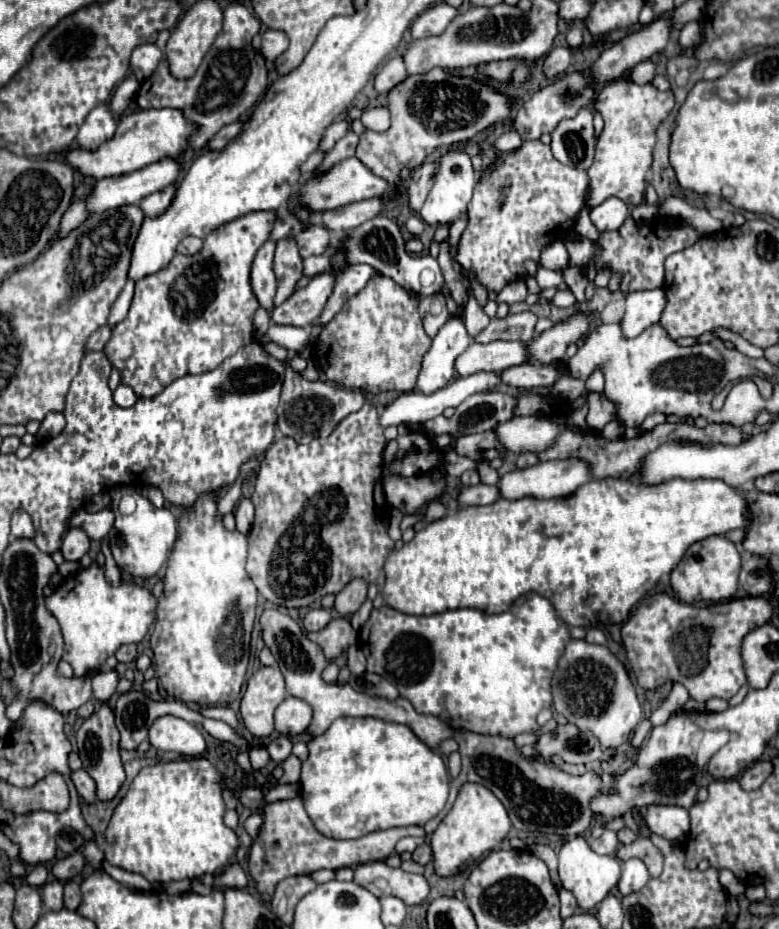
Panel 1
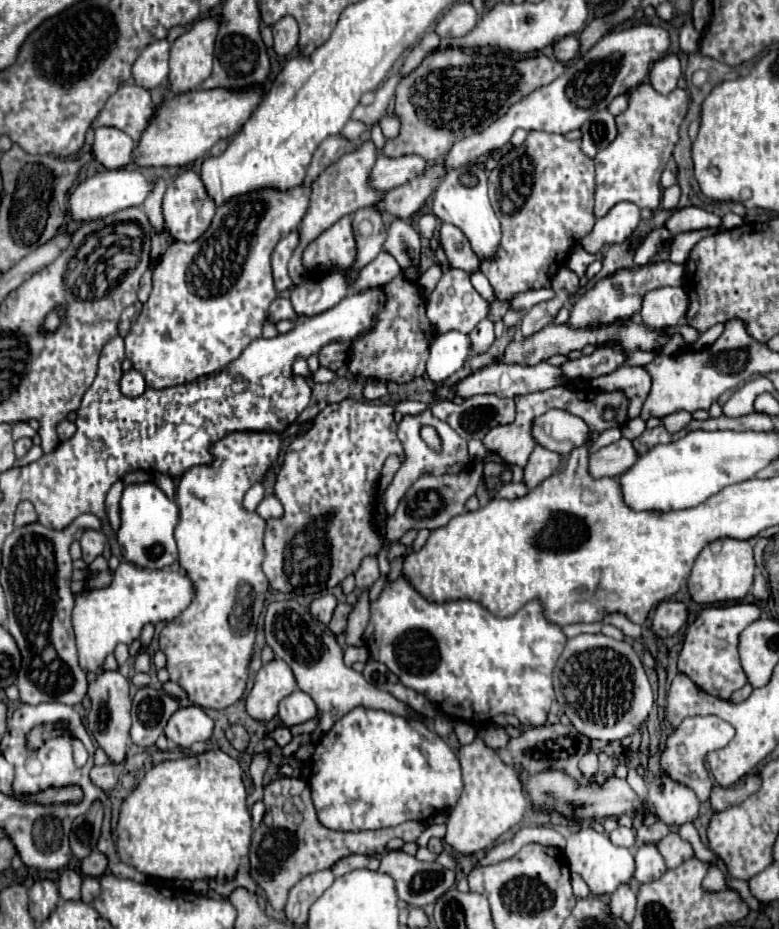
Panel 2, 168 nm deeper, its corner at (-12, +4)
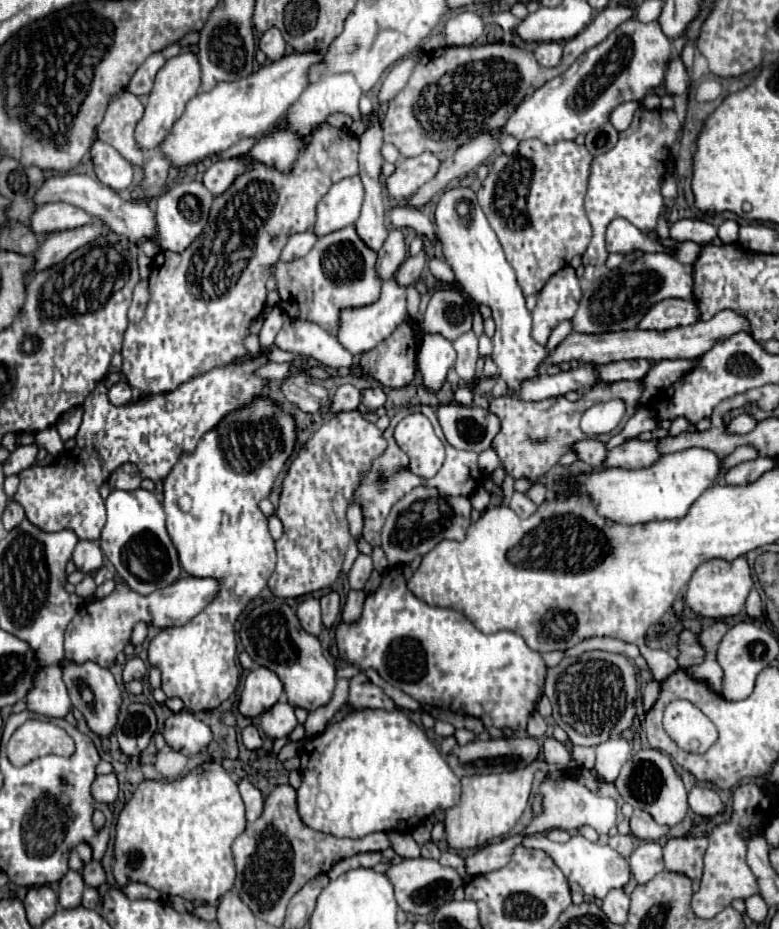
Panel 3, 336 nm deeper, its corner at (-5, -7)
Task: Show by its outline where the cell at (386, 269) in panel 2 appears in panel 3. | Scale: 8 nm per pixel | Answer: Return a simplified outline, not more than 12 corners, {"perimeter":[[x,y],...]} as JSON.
{"perimeter":[[391,229],[379,249],[379,275],[391,279],[407,257],[405,235]]}

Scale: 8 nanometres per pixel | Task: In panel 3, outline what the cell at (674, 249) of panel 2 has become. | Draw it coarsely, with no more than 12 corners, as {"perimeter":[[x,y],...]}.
{"perimeter":[[627,219],[607,227],[607,251],[667,251]]}

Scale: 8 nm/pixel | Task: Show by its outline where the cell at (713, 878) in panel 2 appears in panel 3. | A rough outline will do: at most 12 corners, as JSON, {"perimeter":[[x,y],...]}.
{"perimeter":[[673,837],[663,859],[669,871],[701,879],[707,837]]}

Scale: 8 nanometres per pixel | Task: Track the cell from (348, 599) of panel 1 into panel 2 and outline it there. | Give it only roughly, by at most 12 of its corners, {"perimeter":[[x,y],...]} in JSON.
{"perimeter":[[376,558],[362,560],[356,588],[368,590],[378,580]]}

